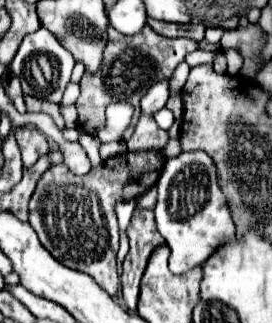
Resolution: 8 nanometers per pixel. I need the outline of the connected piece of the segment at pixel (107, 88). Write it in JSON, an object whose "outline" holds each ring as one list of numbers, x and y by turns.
{"outline":[[148,25,132,37,122,35,122,33,114,31,112,27,108,27,108,43,106,43,106,49,104,49,100,69,96,73,86,71,82,75,82,81,80,81,82,91,80,91,80,97,76,101,78,129,88,133,88,135,98,135,98,131,104,129,104,111,106,111,108,103,126,101,134,107,132,123,124,131,124,141,128,141,132,131,134,131,134,125,138,121,140,99,142,99,142,95,146,95,146,89,150,85,154,85,158,79,168,79,172,75,172,71,176,69,176,65,180,61,184,61,184,57,192,49,198,49,196,41,186,39,186,37,168,39,168,37,156,35]]}

